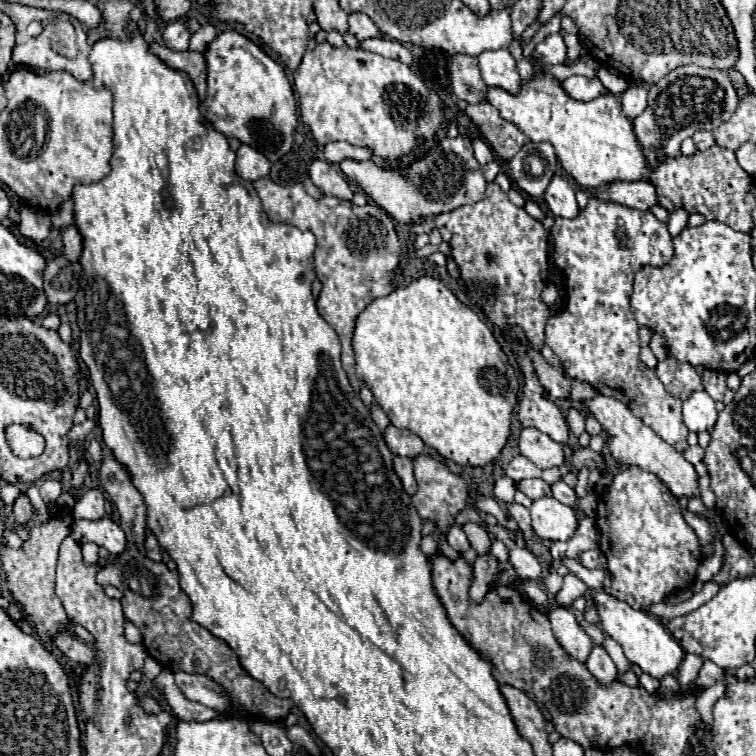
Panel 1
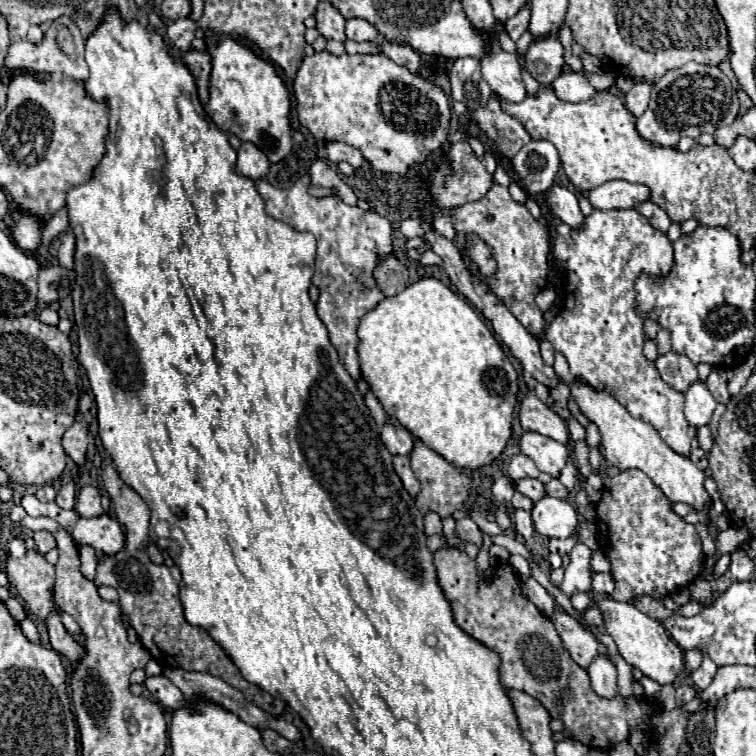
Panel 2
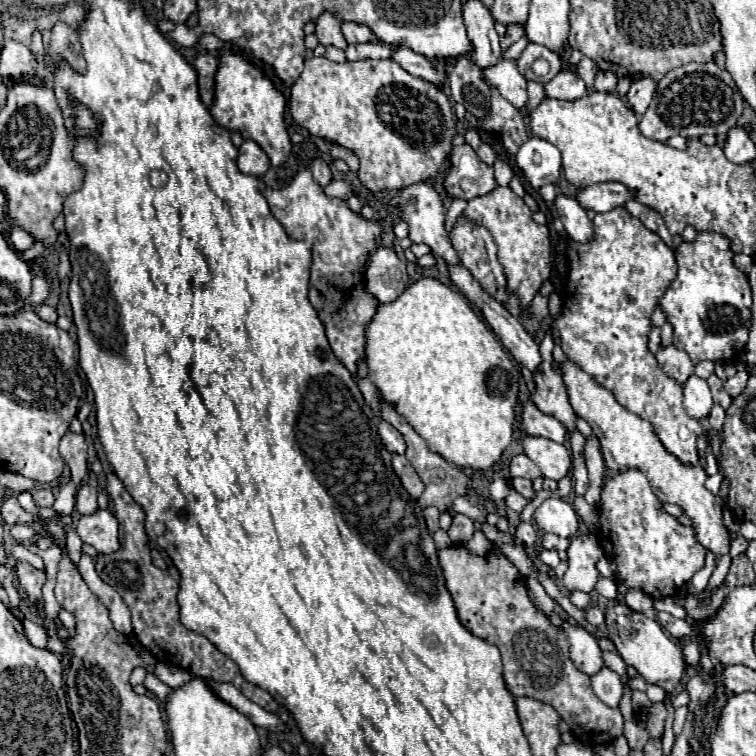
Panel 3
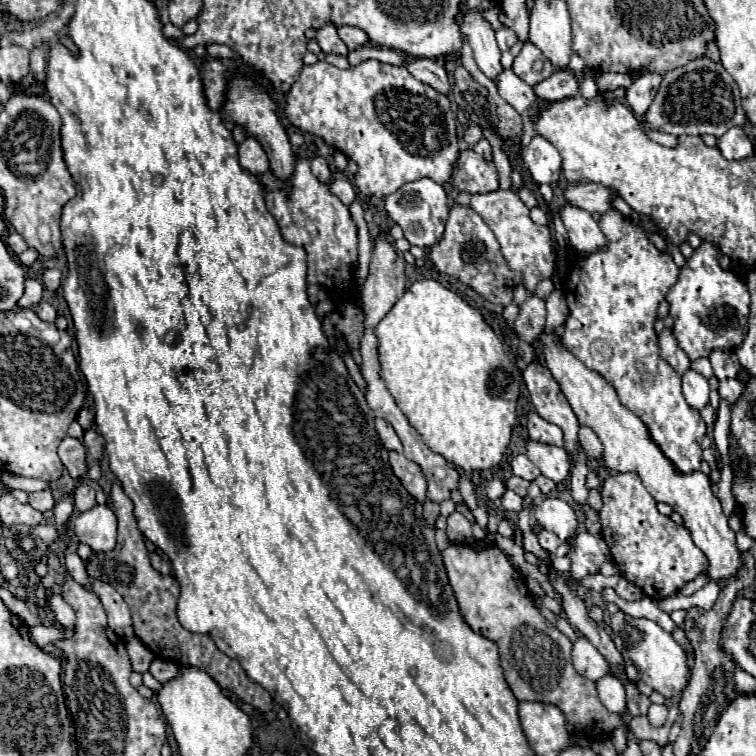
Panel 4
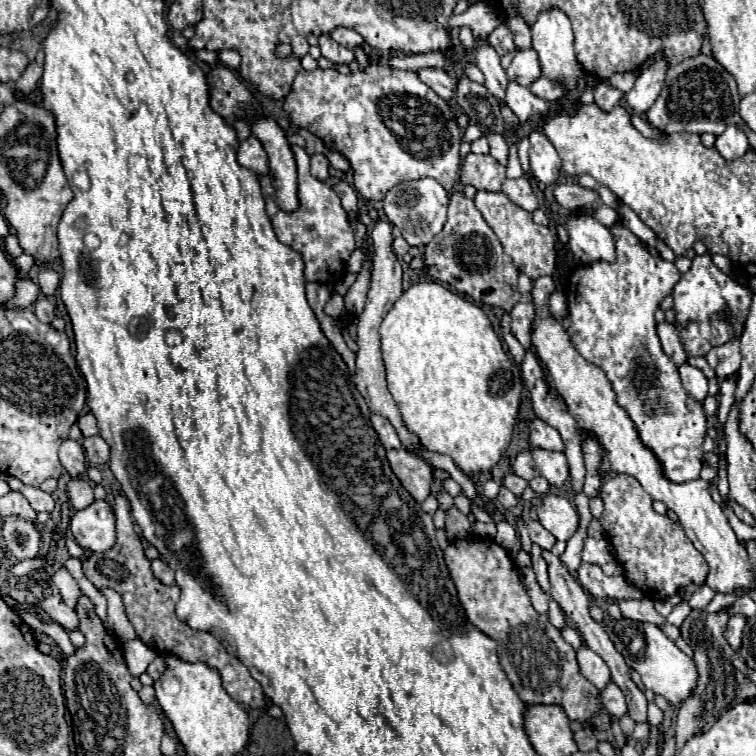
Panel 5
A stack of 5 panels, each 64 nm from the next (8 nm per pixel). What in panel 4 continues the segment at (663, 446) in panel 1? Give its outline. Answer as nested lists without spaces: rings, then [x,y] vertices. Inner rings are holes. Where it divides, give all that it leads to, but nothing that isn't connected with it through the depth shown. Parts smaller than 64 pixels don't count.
[[[542,334],[542,350],[548,370],[558,380],[564,396],[568,398],[580,424],[590,426],[600,438],[604,452],[604,464],[614,472],[638,472],[648,492],[658,500],[670,504],[682,518],[684,526],[690,530],[694,544],[706,554],[710,568],[708,574],[712,580],[720,580],[722,586],[734,576],[734,570],[740,568],[740,552],[734,544],[734,532],[730,530],[726,516],[722,514],[720,500],[712,494],[710,478],[696,470],[682,474],[676,466],[662,454],[658,444],[652,440],[646,424],[628,408],[624,408],[616,396],[616,390],[610,384],[604,384],[604,378],[598,372],[592,372],[572,356],[554,334]]]

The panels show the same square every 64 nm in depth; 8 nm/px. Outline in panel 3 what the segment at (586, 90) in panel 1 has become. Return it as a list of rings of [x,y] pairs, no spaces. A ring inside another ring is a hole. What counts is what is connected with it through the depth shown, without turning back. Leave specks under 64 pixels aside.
[[[564,68],[562,72],[558,72],[544,86],[544,90],[546,90],[546,96],[558,98],[558,100],[578,100],[578,98],[588,96],[584,80],[574,70],[568,70],[568,68]]]

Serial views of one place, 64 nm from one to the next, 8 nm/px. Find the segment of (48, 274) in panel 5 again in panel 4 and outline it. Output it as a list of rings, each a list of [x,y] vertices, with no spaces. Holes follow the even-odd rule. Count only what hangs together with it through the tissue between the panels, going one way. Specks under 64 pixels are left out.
[[[46,270],[42,274],[42,280],[44,280],[44,286],[48,290],[56,290],[60,286],[60,280],[62,280],[62,272],[60,270]]]

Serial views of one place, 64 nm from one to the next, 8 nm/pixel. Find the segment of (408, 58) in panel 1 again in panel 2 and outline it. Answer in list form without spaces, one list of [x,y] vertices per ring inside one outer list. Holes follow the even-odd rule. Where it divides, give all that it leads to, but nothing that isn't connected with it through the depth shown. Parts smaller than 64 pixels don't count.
[[[380,40],[380,50],[382,54],[386,54],[390,60],[394,60],[400,66],[406,66],[410,72],[418,72],[420,66],[420,56],[416,50],[412,50],[406,44],[396,44],[396,42],[384,42]]]

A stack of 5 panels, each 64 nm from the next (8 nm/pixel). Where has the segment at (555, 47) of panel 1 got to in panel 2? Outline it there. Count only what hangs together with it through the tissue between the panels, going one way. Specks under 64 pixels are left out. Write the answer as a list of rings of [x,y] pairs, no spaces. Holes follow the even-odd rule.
[[[550,36],[548,40],[532,42],[526,52],[526,68],[540,82],[550,84],[564,66],[564,48],[558,38]]]

